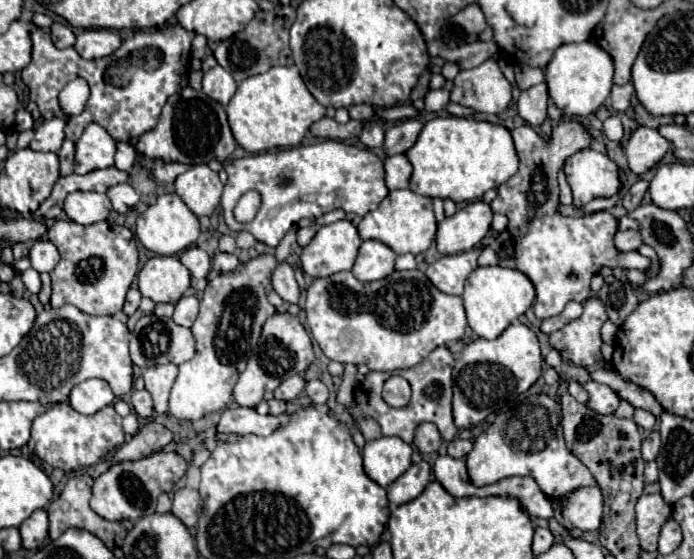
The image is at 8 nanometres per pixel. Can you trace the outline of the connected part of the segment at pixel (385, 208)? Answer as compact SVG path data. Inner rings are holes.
M392 190L382 204L368 212L358 224L358 234L362 240L380 240L390 246L396 254L420 254L424 252L434 236L436 236L436 218L432 212L432 200L428 196L420 196L412 190Z

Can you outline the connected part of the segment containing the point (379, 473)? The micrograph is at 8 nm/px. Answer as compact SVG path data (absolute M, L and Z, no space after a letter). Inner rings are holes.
M382 436L366 442L362 456L366 474L380 486L388 486L410 468L412 446L400 438Z

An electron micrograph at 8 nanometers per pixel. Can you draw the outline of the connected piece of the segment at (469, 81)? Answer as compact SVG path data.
M488 58L476 68L460 70L454 78L450 102L474 108L476 112L498 114L512 100L512 86L500 72L494 58Z

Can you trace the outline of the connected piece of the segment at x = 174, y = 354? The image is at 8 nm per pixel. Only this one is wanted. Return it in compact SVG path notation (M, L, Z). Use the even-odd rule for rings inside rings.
M148 314L148 316L142 316L134 330L132 330L132 362L136 366L140 366L142 370L144 368L150 368L150 366L156 366L156 364L182 364L186 360L190 360L192 356L196 354L196 348L194 348L194 336L190 332L190 328L184 328L184 326L178 326L174 324L172 318L158 318L154 314Z

